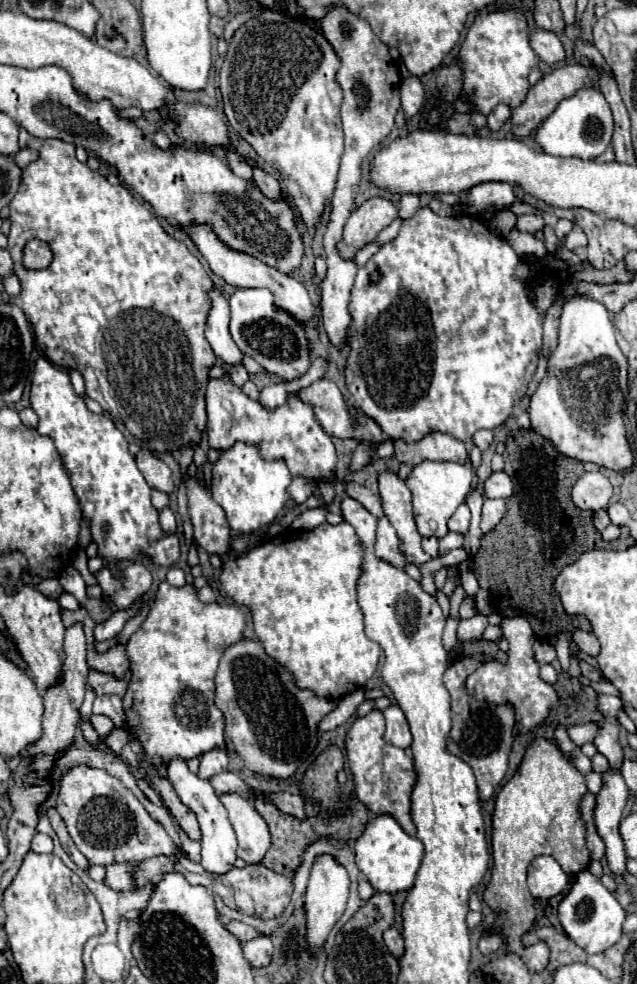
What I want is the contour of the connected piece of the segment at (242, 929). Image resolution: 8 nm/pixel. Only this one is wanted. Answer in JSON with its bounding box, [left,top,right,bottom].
[226,921,262,941]

